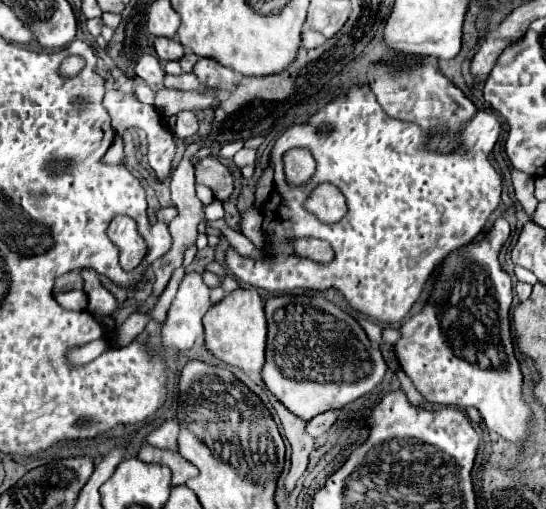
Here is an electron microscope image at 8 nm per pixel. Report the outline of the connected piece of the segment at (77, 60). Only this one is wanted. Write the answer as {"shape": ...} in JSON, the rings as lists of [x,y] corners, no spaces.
{"shape":[[[68,56],[68,60],[64,60],[64,64],[60,64],[60,74],[62,76],[76,76],[76,72],[80,72],[80,68],[84,68],[84,58],[82,56]]]}

